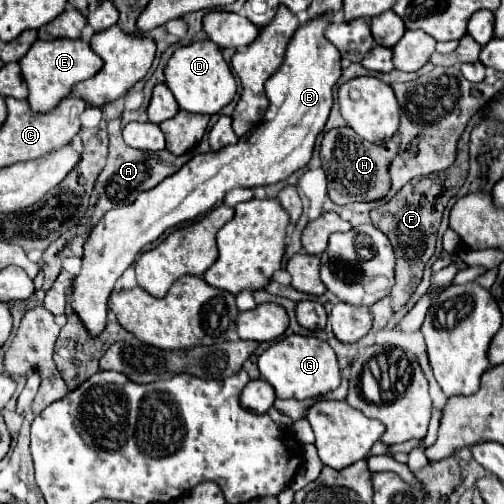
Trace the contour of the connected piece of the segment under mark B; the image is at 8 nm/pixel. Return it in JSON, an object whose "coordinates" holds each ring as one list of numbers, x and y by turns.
{"coordinates":[[324,15,306,21,296,29,282,67,266,81,270,107,254,131,240,137,236,145,192,157,180,171,158,183,154,189,142,191,134,203,108,211,94,225,84,245,82,269,72,283,72,309,80,315,90,335,98,335,106,327,108,297,114,281,138,259,142,249,160,239,166,229,208,213,232,189,272,185,308,165,316,137,330,115,332,87,342,73,340,53,324,37,326,27,334,19,336,15]]}

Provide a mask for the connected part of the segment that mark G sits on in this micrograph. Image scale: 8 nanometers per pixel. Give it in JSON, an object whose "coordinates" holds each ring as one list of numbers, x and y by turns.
{"coordinates":[[284,337,258,357,258,367,262,377,274,387,276,397,280,399,310,399,314,395,334,391,340,385,340,367,336,361,336,353,326,341,318,337]]}

